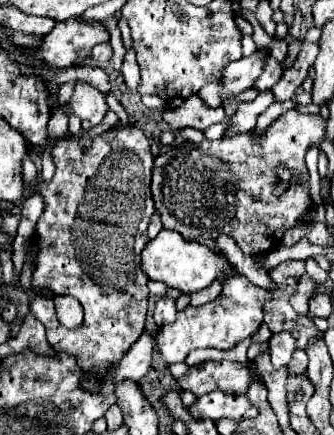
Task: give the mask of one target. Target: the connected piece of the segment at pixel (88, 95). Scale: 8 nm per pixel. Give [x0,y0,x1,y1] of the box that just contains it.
[67,82,109,126]

